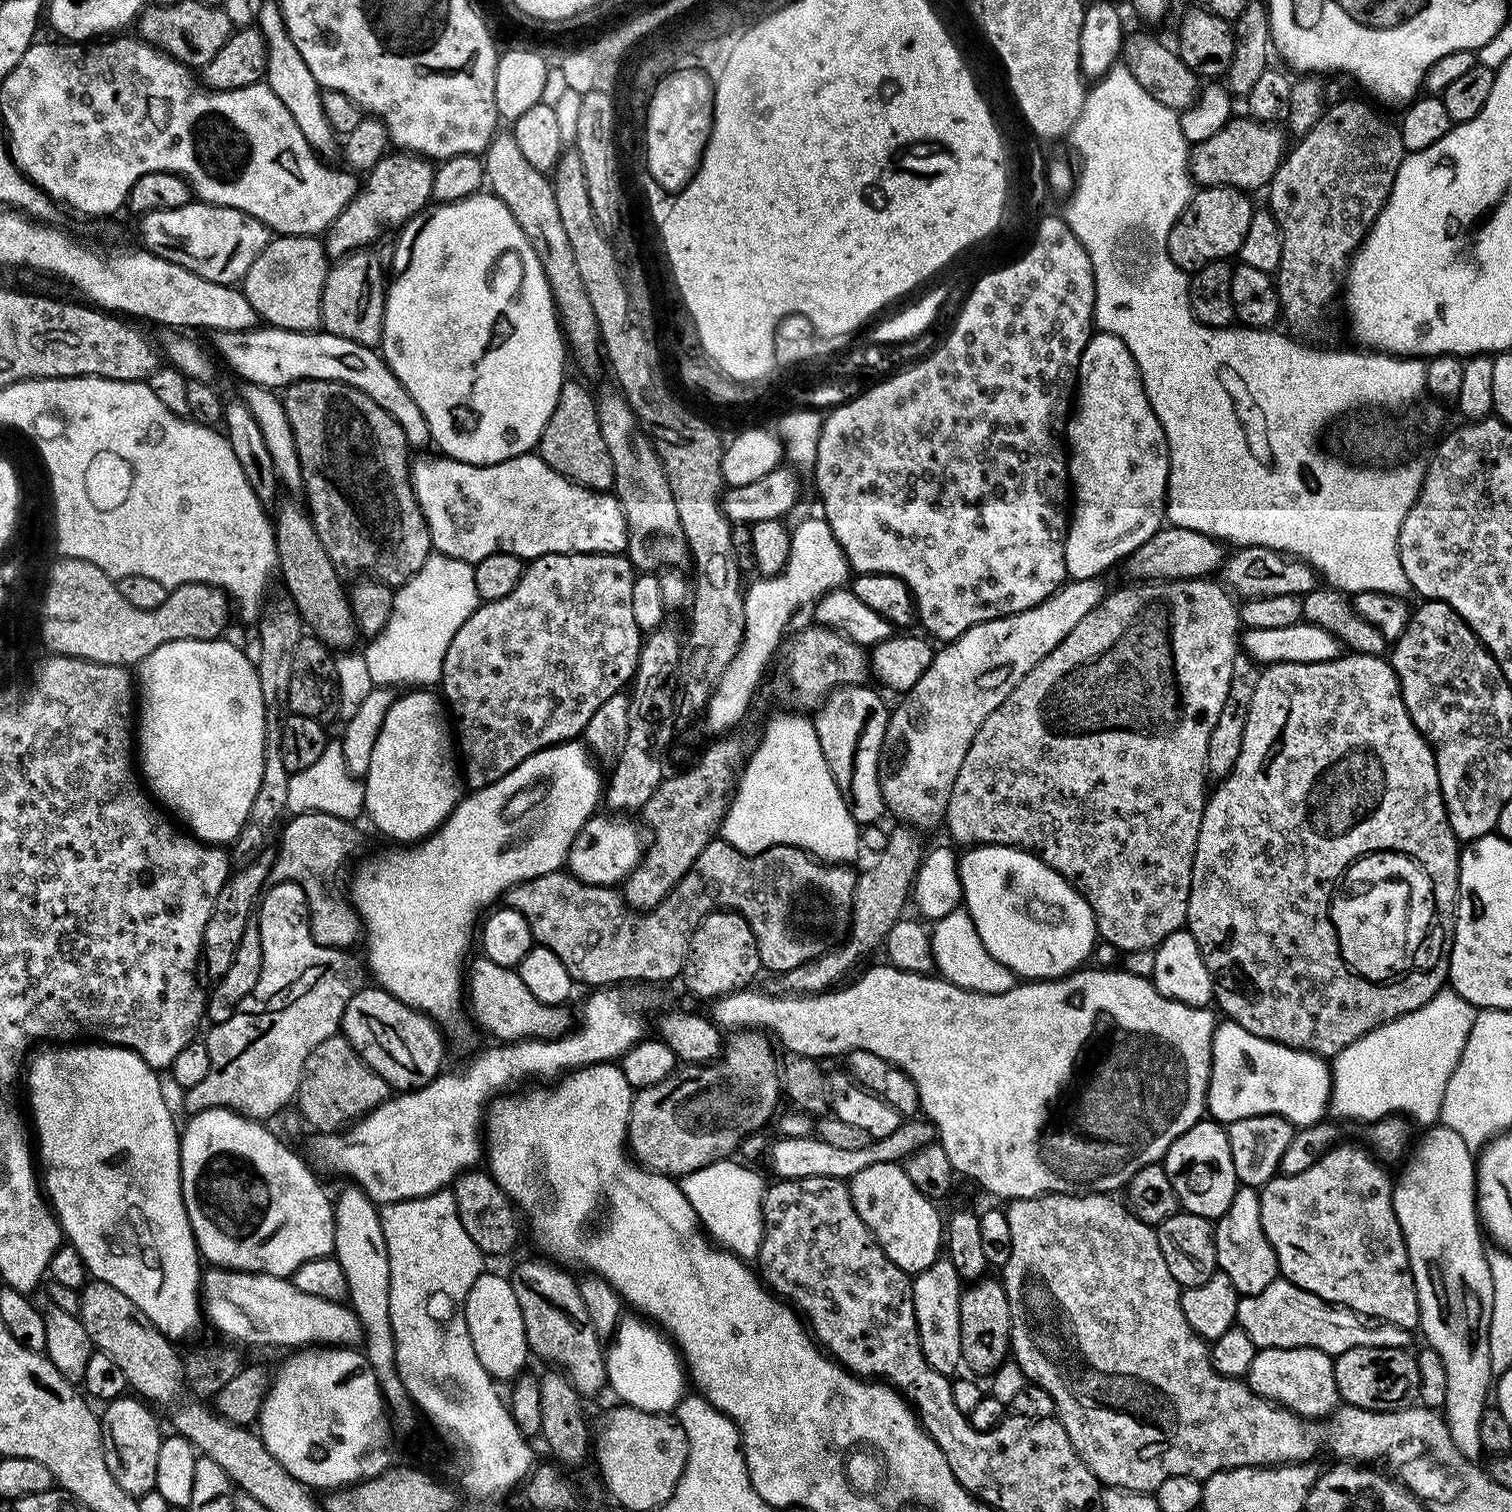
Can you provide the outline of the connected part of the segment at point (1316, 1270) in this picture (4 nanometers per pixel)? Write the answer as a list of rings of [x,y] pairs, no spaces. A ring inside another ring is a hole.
[[[1340,1142],[1329,1148],[1324,1155],[1319,1156],[1314,1162],[1314,1166],[1310,1166],[1310,1170],[1302,1170],[1302,1174],[1294,1174],[1293,1176],[1277,1174],[1271,1180],[1267,1180],[1259,1189],[1260,1205],[1262,1206],[1262,1230],[1266,1230],[1266,1238],[1274,1250],[1278,1272],[1283,1279],[1318,1298],[1322,1298],[1327,1304],[1338,1304],[1342,1308],[1360,1313],[1365,1318],[1412,1330],[1420,1323],[1418,1294],[1415,1292],[1415,1282],[1411,1274],[1410,1258],[1407,1256],[1407,1246],[1403,1238],[1402,1227],[1399,1226],[1392,1205],[1394,1180],[1392,1176],[1388,1177],[1389,1169],[1377,1160],[1367,1147],[1364,1148],[1359,1148],[1356,1144]]]

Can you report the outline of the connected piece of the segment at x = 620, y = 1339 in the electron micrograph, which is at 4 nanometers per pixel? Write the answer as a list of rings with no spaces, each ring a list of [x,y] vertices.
[[[628,1315],[621,1319],[611,1341],[613,1344],[606,1348],[608,1384],[623,1403],[647,1412],[671,1413],[686,1395],[686,1368],[682,1357],[676,1345],[657,1325],[639,1315]]]

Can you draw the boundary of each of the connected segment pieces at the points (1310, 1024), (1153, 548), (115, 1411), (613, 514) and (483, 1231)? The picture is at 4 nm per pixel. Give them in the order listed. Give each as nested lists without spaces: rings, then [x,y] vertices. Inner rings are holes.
[[[1344,654],[1338,660],[1318,662],[1317,664],[1299,664],[1286,662],[1285,664],[1269,664],[1263,669],[1258,678],[1258,690],[1254,690],[1254,702],[1250,702],[1250,714],[1246,718],[1246,734],[1242,734],[1242,750],[1238,754],[1238,762],[1228,771],[1227,776],[1219,781],[1216,793],[1207,797],[1198,846],[1194,854],[1192,867],[1192,889],[1188,899],[1188,918],[1186,931],[1192,935],[1194,942],[1198,942],[1198,950],[1202,954],[1202,962],[1206,962],[1206,970],[1212,979],[1212,994],[1215,1003],[1220,1003],[1219,1011],[1227,1019],[1233,1020],[1238,1026],[1250,1030],[1258,1038],[1273,1040],[1284,1044],[1288,1048],[1301,1048],[1303,1052],[1312,1052],[1315,1056],[1333,1058],[1351,1043],[1355,1042],[1366,1032],[1375,1030],[1383,1024],[1390,1023],[1399,1016],[1424,1006],[1441,989],[1445,987],[1452,953],[1452,939],[1456,929],[1456,895],[1460,881],[1460,853],[1455,834],[1450,830],[1450,822],[1446,818],[1446,806],[1440,793],[1438,770],[1436,769],[1436,755],[1432,752],[1432,745],[1425,740],[1424,735],[1414,726],[1410,714],[1406,710],[1406,702],[1402,702],[1400,683],[1396,671],[1384,656],[1362,656],[1359,654]]]
[[[1162,526],[1138,550],[1134,550],[1131,556],[1127,557],[1128,572],[1131,579],[1136,582],[1145,580],[1198,580],[1211,577],[1223,569],[1226,559],[1226,548],[1223,543],[1206,534],[1198,534],[1198,530],[1186,530],[1175,526]]]
[[[132,1394],[119,1396],[117,1400],[107,1401],[105,1412],[102,1412],[100,1430],[104,1434],[104,1453],[106,1454],[106,1466],[110,1466],[110,1474],[126,1494],[137,1498],[153,1491],[156,1487],[156,1475],[158,1474],[158,1454],[162,1441],[160,1434],[160,1424],[156,1421],[156,1416],[151,1412],[149,1405],[143,1399]]]
[[[436,454],[436,457],[413,459],[410,471],[412,489],[426,518],[432,547],[441,556],[458,558],[475,566],[482,558],[499,552],[514,554],[527,562],[538,559],[542,554],[624,554],[628,551],[628,522],[617,496],[573,484],[562,474],[546,466],[539,454],[525,454],[506,462],[478,465],[449,460],[443,454]]]
[[[484,1170],[461,1172],[454,1181],[454,1191],[458,1214],[462,1218],[462,1226],[466,1226],[466,1234],[470,1234],[470,1238],[474,1238],[474,1246],[478,1246],[485,1257],[500,1256],[503,1252],[510,1251],[519,1242],[520,1232],[522,1236],[522,1220],[518,1215],[518,1209],[512,1203],[512,1199],[500,1189],[498,1182],[491,1174]]]

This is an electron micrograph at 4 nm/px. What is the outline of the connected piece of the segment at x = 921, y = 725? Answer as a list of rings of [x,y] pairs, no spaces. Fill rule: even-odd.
[[[1069,579],[1050,598],[1030,610],[1013,616],[970,626],[966,634],[947,641],[935,649],[930,666],[910,690],[899,697],[900,705],[891,709],[888,735],[900,739],[904,753],[893,772],[880,777],[885,809],[897,816],[897,821],[917,830],[936,828],[944,824],[950,790],[966,750],[974,742],[974,734],[1006,702],[1006,698],[1098,606],[1106,595],[1103,579]]]

